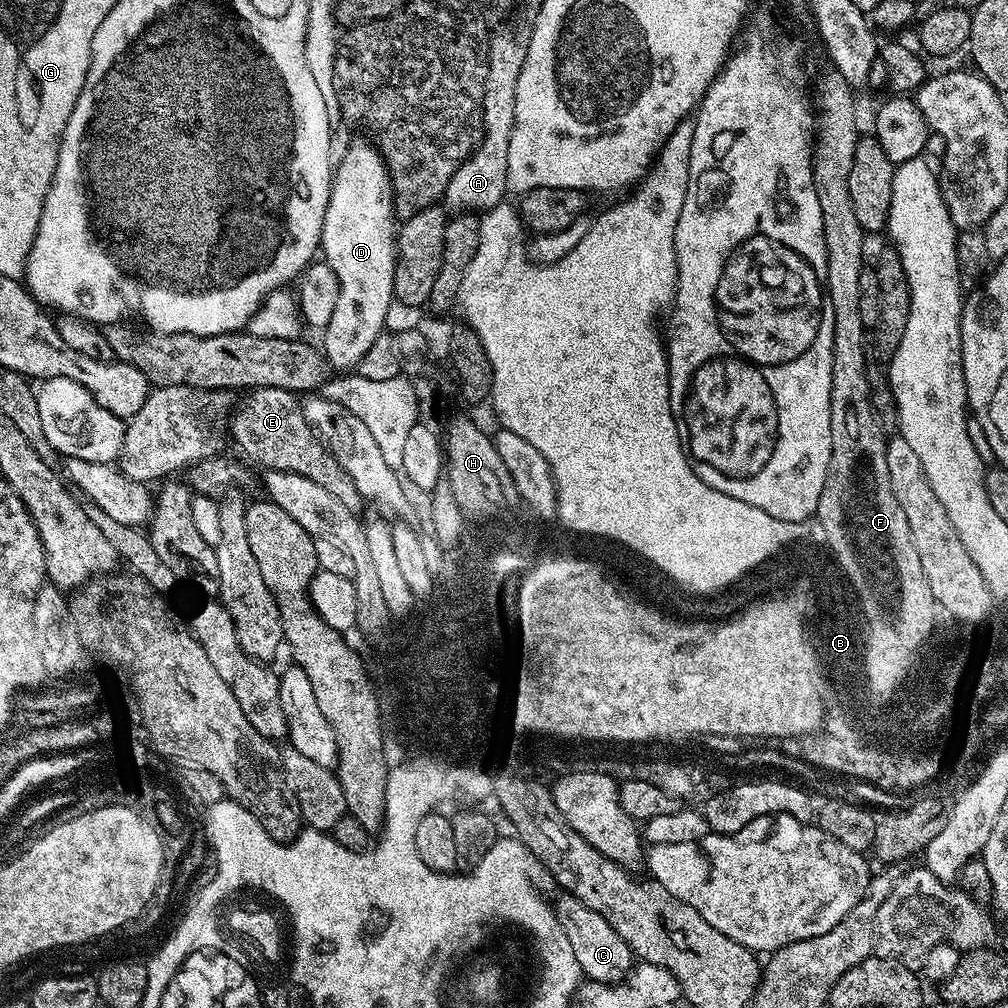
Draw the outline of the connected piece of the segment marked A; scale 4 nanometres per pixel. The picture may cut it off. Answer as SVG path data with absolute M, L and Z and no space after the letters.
M508 28L502 29L501 32L494 33L489 40L487 37L486 46L487 42L488 60L486 56L484 97L480 99L480 110L482 113L482 135L480 137L480 142L477 144L471 156L467 156L462 162L462 166L458 166L458 170L454 170L450 182L444 187L442 197L443 203L456 214L483 214L500 201L503 201L506 196L504 192L507 193L509 191L508 179L506 178L506 150L508 149L508 142L510 140L510 134L512 133L512 111L514 110L514 98L516 97L516 79L524 65L526 48L523 43L519 44L519 42L516 41L515 34Z

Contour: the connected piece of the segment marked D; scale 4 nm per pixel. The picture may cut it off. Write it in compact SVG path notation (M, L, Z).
M367 139L356 140L338 160L332 173L332 189L326 206L326 218L322 222L319 251L338 282L338 300L330 322L322 329L324 344L322 351L333 369L355 369L363 355L370 350L375 340L385 331L386 310L394 301L394 274L396 266L397 225L394 221L394 193L388 168L379 152Z

